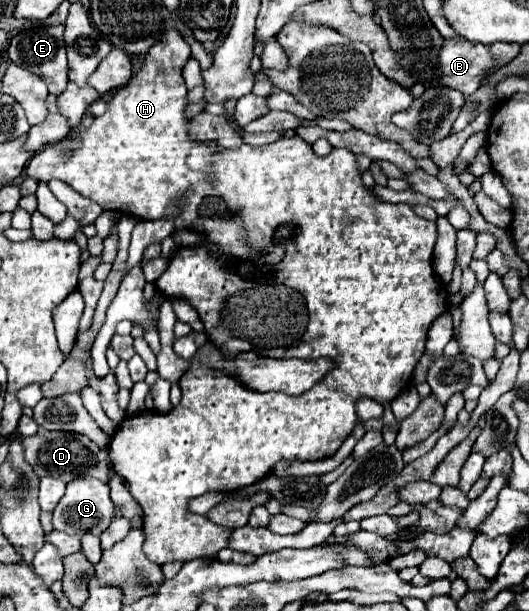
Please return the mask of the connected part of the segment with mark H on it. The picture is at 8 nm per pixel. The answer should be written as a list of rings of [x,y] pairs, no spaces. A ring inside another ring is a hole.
[[[167,28],[163,30],[161,38],[157,44],[153,44],[145,56],[145,62],[141,66],[141,70],[137,74],[133,74],[133,78],[115,92],[115,96],[111,98],[107,110],[103,116],[97,116],[93,120],[93,124],[81,132],[81,148],[77,148],[77,136],[79,132],[71,132],[67,138],[63,138],[57,144],[49,144],[45,146],[41,152],[37,152],[29,166],[27,166],[27,176],[35,178],[37,182],[49,182],[51,178],[59,178],[63,182],[67,182],[73,190],[77,190],[79,194],[83,194],[85,198],[97,202],[103,210],[111,210],[111,212],[119,212],[119,214],[131,214],[131,216],[139,216],[145,220],[155,220],[155,218],[163,218],[163,210],[165,206],[175,200],[181,198],[181,208],[175,216],[175,228],[187,228],[197,232],[199,236],[207,238],[211,244],[221,246],[219,254],[229,258],[229,262],[221,262],[219,264],[219,256],[217,254],[209,254],[207,248],[203,244],[199,246],[189,246],[189,248],[177,248],[175,256],[171,256],[167,270],[161,274],[161,278],[155,282],[157,288],[167,294],[167,298],[185,298],[191,306],[195,306],[195,310],[199,312],[203,324],[205,324],[205,334],[207,340],[211,344],[215,344],[221,354],[225,358],[233,358],[239,352],[255,352],[257,356],[265,356],[265,358],[301,358],[301,360],[313,360],[313,358],[329,358],[333,360],[333,368],[329,370],[329,374],[317,382],[317,386],[313,386],[313,390],[301,394],[301,396],[287,396],[281,392],[255,392],[245,388],[243,384],[239,384],[235,378],[223,374],[221,370],[213,370],[209,366],[203,364],[193,364],[189,368],[189,372],[185,372],[179,378],[179,386],[181,386],[181,402],[171,408],[167,414],[159,414],[159,412],[149,412],[143,410],[141,414],[135,416],[127,416],[115,430],[115,436],[109,444],[109,458],[113,464],[113,470],[117,470],[117,474],[121,474],[125,478],[125,482],[129,484],[131,496],[141,504],[143,508],[143,534],[145,534],[145,542],[143,542],[143,552],[145,556],[155,562],[155,564],[165,564],[165,562],[187,562],[187,560],[195,560],[195,558],[215,558],[217,552],[221,548],[227,546],[229,534],[231,530],[225,526],[217,526],[213,522],[209,522],[209,518],[205,516],[197,516],[191,514],[187,510],[187,502],[195,496],[201,496],[205,492],[235,492],[241,488],[247,488],[255,482],[259,482],[261,478],[265,478],[269,474],[269,470],[279,462],[279,460],[321,460],[321,458],[329,458],[333,456],[339,446],[343,444],[343,440],[353,432],[355,422],[357,422],[357,414],[355,414],[355,402],[359,396],[369,396],[373,400],[393,400],[401,390],[405,390],[411,382],[413,376],[413,368],[419,362],[419,358],[425,352],[425,340],[427,340],[427,332],[429,326],[433,324],[435,318],[439,318],[443,312],[449,310],[449,292],[443,284],[437,282],[435,274],[433,274],[433,266],[431,266],[431,258],[433,258],[433,246],[437,240],[437,228],[435,222],[429,222],[425,218],[419,218],[413,208],[409,204],[385,204],[381,202],[369,188],[363,186],[361,182],[361,174],[357,170],[357,156],[349,154],[349,150],[341,150],[341,148],[333,148],[329,156],[317,156],[311,150],[311,144],[307,144],[303,138],[293,136],[293,138],[281,138],[273,144],[267,146],[247,146],[243,144],[239,150],[219,150],[219,152],[211,152],[207,148],[207,144],[197,144],[187,136],[187,120],[183,118],[183,110],[187,106],[187,88],[181,76],[181,68],[183,64],[189,60],[191,56],[191,48],[189,44],[181,38],[181,34],[175,28]],[[67,146],[75,146],[73,158],[65,160],[65,152]]]

